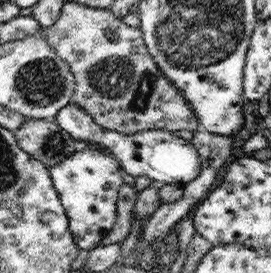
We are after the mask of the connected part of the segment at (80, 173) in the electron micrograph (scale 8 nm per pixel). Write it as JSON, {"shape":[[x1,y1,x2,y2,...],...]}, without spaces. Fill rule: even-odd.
{"shape":[[80,147,65,161,49,167,53,185,62,194,61,202,66,202,65,210,70,210,69,226,74,226,73,238,78,238,77,246,87,251,96,248,116,222,116,200,118,188,122,186,122,172,116,157,103,153,100,149]]}

